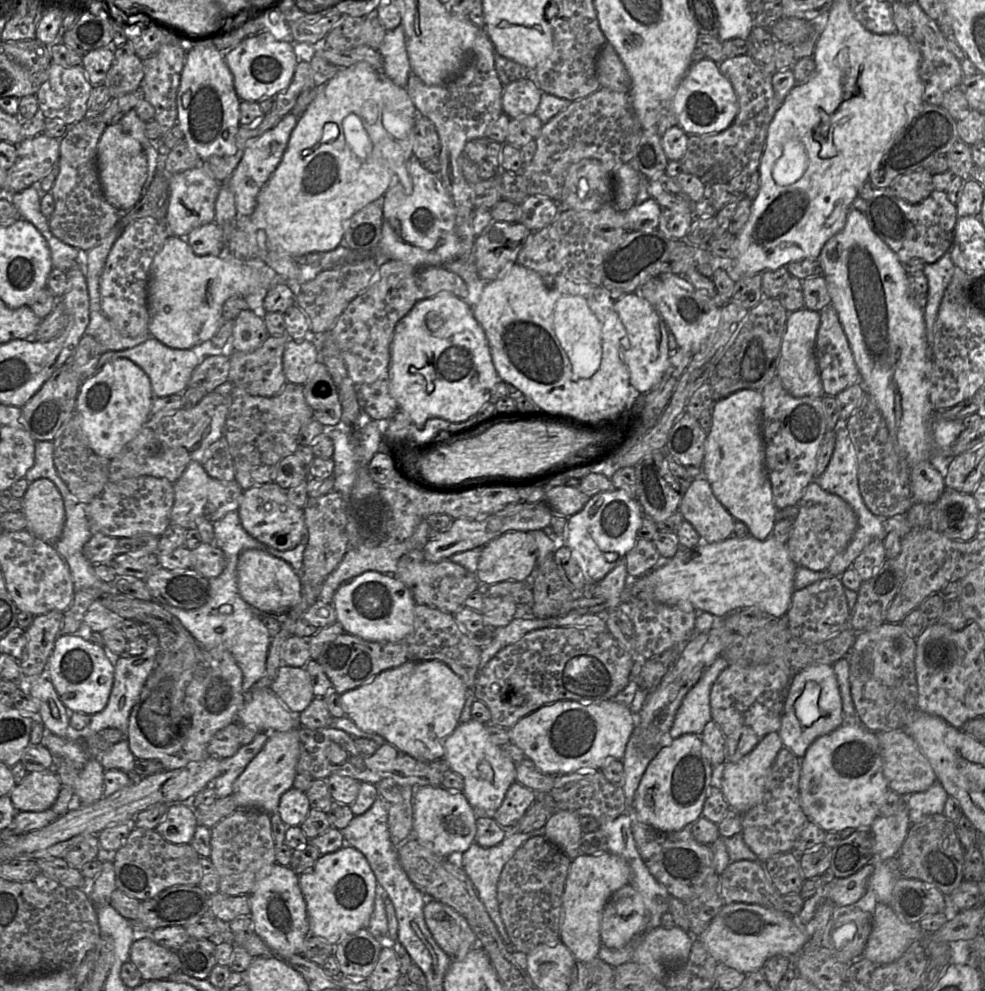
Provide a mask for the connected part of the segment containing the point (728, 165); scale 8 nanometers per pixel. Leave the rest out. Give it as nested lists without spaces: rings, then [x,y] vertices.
[[[749,54],[729,57],[717,64],[737,95],[737,115],[732,124],[719,133],[689,134],[686,151],[680,159],[682,172],[699,177],[706,185],[728,183],[735,175],[758,171],[768,128],[781,106],[775,97],[772,75],[764,73]]]

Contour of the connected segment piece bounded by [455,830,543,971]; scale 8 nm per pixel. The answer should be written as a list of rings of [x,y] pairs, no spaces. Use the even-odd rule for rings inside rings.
[[[507,830],[507,836],[499,844],[492,847],[481,847],[477,843],[473,842],[464,853],[459,855],[458,858],[455,858],[459,862],[459,866],[462,867],[465,874],[471,880],[479,899],[483,903],[493,924],[496,926],[503,942],[506,946],[510,948],[513,953],[514,959],[525,971],[526,954],[515,951],[512,948],[511,940],[508,936],[499,911],[499,904],[497,900],[497,887],[501,872],[505,864],[514,856],[518,848],[521,847],[528,839],[538,835],[543,835],[543,830],[535,830],[529,832]]]

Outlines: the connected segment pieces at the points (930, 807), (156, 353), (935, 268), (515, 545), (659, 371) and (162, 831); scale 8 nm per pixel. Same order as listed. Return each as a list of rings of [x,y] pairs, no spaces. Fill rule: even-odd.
[[[938,780],[928,790],[906,797],[910,824],[917,824],[928,815],[943,814],[948,797],[949,794]]]
[[[151,337],[146,342],[130,349],[104,352],[98,361],[97,372],[100,372],[106,363],[118,358],[127,358],[144,370],[150,378],[156,398],[183,393],[188,387],[194,369],[199,365],[198,358],[191,349],[173,349]]]
[[[950,252],[945,253],[938,261],[926,264],[923,270],[928,282],[927,304],[923,310],[926,326],[927,344],[932,348],[934,340],[934,324],[945,291],[950,285],[956,266],[952,261]]]
[[[506,532],[483,547],[475,575],[483,586],[525,581],[536,569],[537,558],[537,543],[530,532]]]
[[[635,292],[616,300],[615,310],[626,331],[626,337],[621,340],[621,356],[629,370],[630,384],[637,393],[644,395],[658,385],[668,367],[667,325],[656,308]]]
[[[174,803],[169,805],[164,820],[155,830],[169,843],[190,844],[197,825],[191,806],[187,803]]]

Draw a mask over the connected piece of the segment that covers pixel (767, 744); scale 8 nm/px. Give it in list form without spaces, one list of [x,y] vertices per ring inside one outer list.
[[[771,732],[738,762],[723,764],[720,790],[731,809],[743,815],[760,802],[771,766],[783,747],[778,732]]]

